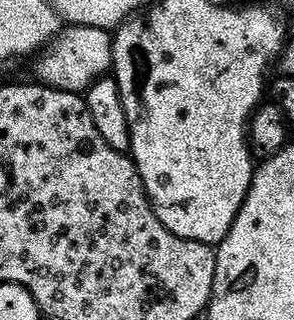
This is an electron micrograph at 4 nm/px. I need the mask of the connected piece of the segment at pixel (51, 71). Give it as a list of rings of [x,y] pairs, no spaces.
[[[67,24],[33,58],[34,73],[39,82],[64,91],[82,93],[98,77],[107,76],[112,65],[111,30],[92,27],[91,25]]]

